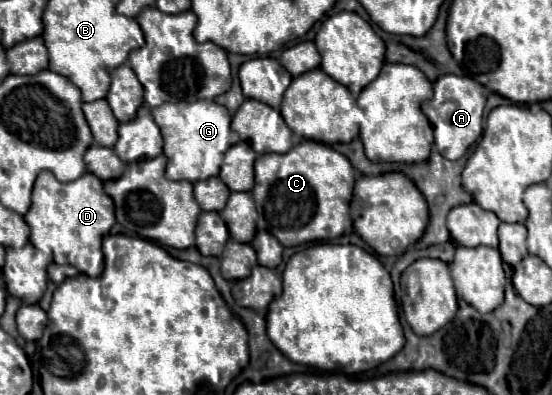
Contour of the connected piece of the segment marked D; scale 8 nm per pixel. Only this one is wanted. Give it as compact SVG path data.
M42 171L34 183L32 207L24 215L30 227L28 243L42 253L52 255L52 263L74 265L88 277L98 277L104 269L102 237L116 223L114 201L104 193L102 181L96 175L84 173L76 181L62 183L50 171Z

